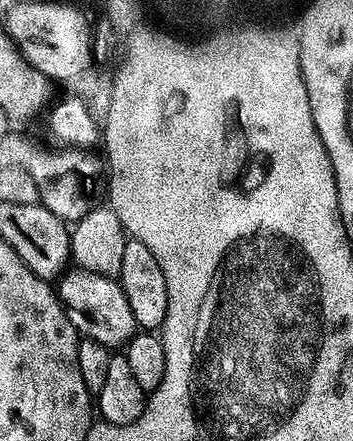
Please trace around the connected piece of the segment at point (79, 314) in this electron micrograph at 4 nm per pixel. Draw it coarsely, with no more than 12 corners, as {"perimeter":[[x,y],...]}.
{"perimeter":[[73,266],[55,296],[82,337],[120,349],[138,331],[114,277]]}

